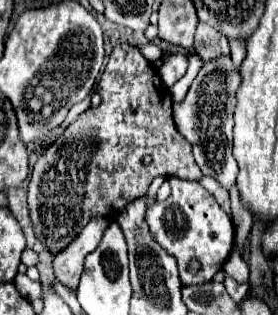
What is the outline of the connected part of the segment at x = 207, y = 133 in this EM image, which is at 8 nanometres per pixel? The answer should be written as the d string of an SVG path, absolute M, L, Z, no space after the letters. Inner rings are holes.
M221 55L217 59L203 61L203 67L199 69L197 77L193 79L183 101L173 103L175 125L177 125L179 133L191 143L197 165L201 167L201 171L205 175L215 177L227 189L235 183L235 177L237 177L237 161L231 155L231 145L233 145L235 91L239 89L239 85L235 81L239 81L239 75L231 75L231 71L235 71L231 55ZM223 63L227 63L227 71L223 71ZM207 75L227 75L227 87L223 87L223 95L219 95L219 99L211 99L211 103L207 103L207 99L203 99L203 83L207 83Z

